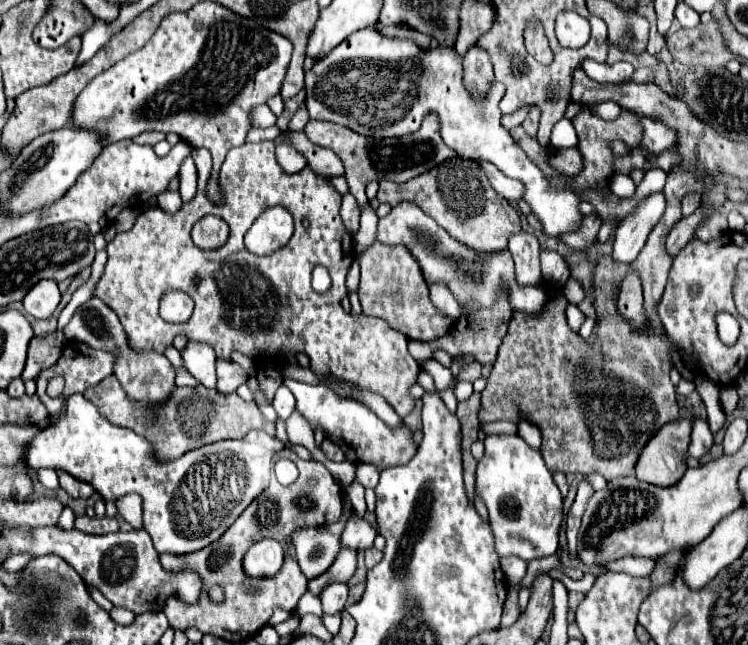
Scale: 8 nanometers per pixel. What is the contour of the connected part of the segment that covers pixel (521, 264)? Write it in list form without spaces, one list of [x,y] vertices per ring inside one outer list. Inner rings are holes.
[[[519,231],[509,237],[509,251],[515,261],[515,275],[521,285],[541,283],[541,261],[539,261],[539,241],[533,233]]]

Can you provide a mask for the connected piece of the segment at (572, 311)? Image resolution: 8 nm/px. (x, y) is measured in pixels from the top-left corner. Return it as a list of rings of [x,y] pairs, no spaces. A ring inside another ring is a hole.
[[[567,305],[567,323],[569,323],[569,327],[571,327],[575,333],[579,333],[583,321],[585,321],[583,311],[581,311],[577,305]]]

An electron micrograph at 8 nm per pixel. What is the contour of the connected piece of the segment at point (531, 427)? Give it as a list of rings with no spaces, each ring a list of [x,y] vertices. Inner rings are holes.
[[[527,421],[518,423],[518,435],[525,439],[525,442],[535,449],[541,446],[541,432],[539,428],[532,423]]]

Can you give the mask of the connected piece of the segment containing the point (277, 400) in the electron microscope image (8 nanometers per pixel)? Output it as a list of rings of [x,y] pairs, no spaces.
[[[281,385],[281,387],[277,389],[271,405],[273,405],[275,411],[279,413],[279,417],[285,421],[285,419],[293,413],[293,409],[295,409],[295,397],[293,397],[293,393],[291,393],[285,385]]]

